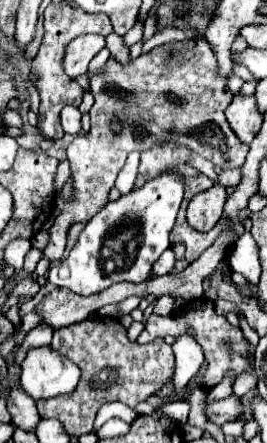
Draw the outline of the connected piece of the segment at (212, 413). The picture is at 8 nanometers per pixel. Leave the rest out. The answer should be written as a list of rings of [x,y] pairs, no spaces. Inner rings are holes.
[[[230,396],[230,398],[224,398],[224,400],[216,400],[212,404],[206,404],[204,406],[204,412],[206,412],[206,418],[218,426],[222,426],[224,422],[228,420],[236,420],[240,418],[242,414],[242,406],[238,402],[238,398]]]

